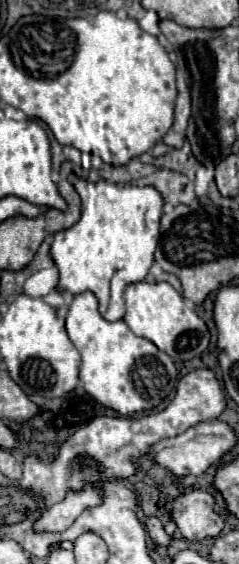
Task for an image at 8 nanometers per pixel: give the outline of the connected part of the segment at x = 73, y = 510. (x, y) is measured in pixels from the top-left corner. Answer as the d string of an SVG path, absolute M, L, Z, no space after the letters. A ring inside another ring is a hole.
M92 488L80 492L68 492L68 496L60 504L54 504L52 508L48 508L48 512L44 512L44 516L36 522L36 528L44 528L48 532L62 532L76 520L76 516L82 510L98 506L100 500L102 494Z

